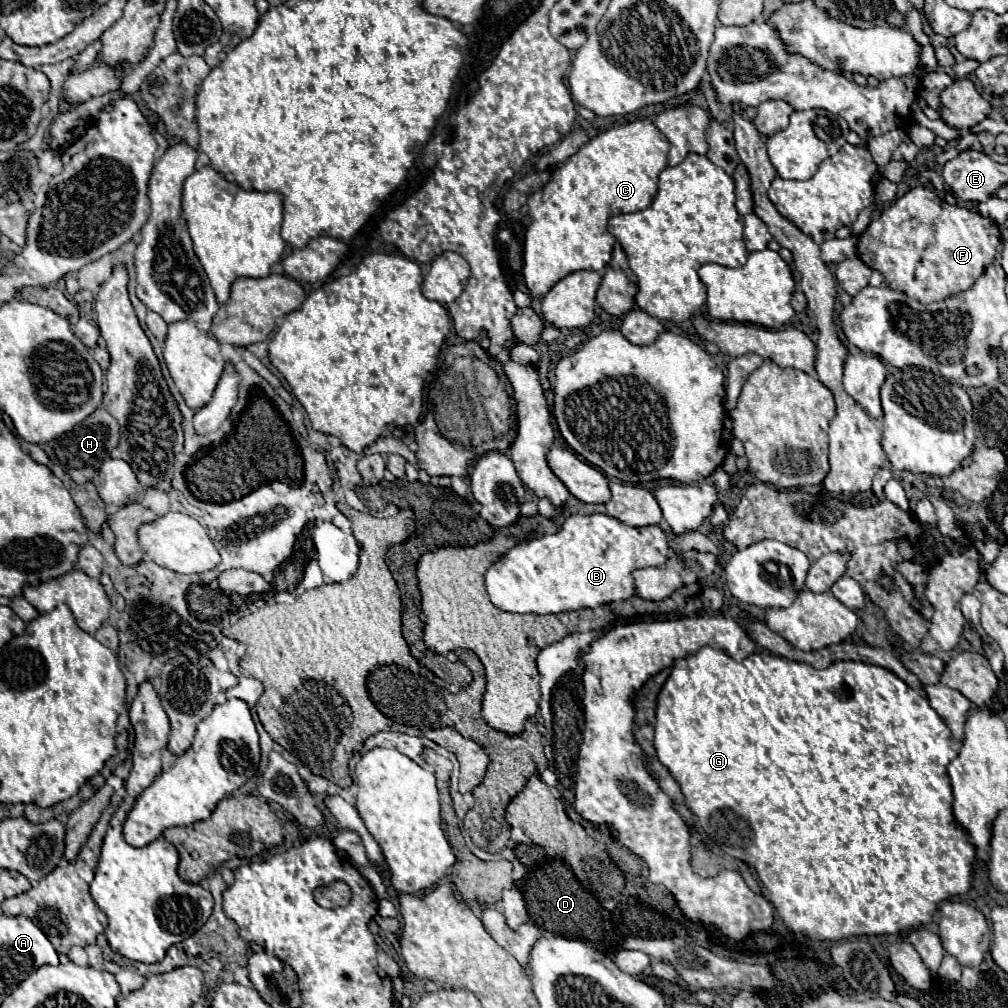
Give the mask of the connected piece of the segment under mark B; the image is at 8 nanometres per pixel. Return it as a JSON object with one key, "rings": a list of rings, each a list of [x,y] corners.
{"rings":[[[606,514],[568,516],[556,534],[510,548],[486,572],[490,602],[506,612],[558,614],[634,596],[632,570],[666,564],[668,540],[658,524],[632,528]]]}

